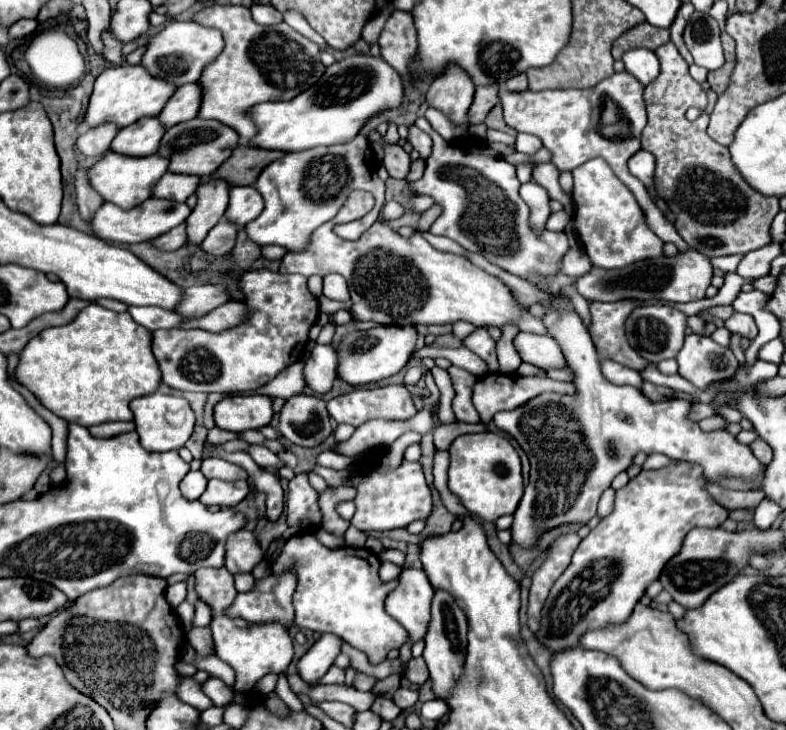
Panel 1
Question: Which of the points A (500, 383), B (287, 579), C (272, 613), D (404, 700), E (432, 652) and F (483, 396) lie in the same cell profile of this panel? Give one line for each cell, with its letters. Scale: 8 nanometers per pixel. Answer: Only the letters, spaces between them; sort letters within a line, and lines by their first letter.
A F
B C
D
E

